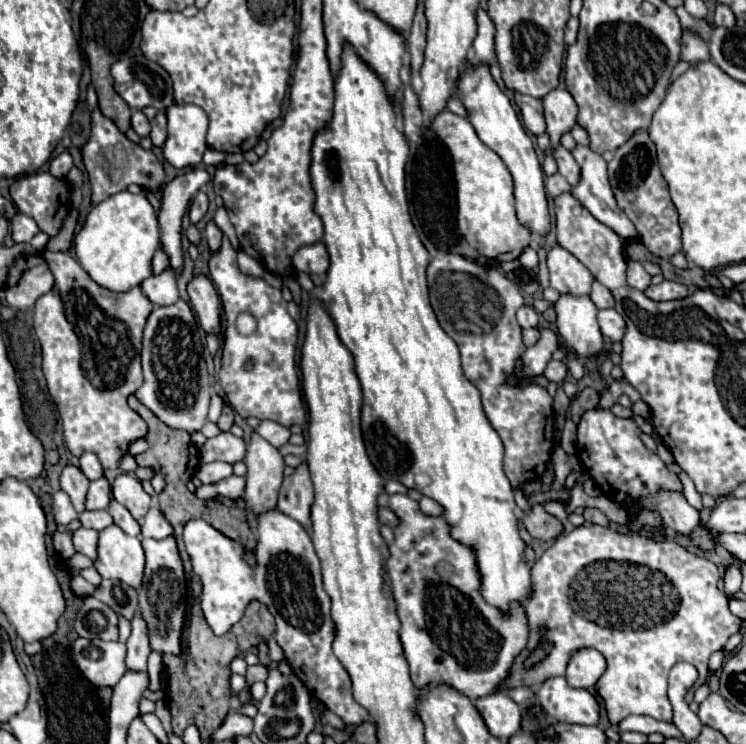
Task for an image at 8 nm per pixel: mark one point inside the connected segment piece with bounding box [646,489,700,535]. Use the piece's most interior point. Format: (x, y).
(677, 514)

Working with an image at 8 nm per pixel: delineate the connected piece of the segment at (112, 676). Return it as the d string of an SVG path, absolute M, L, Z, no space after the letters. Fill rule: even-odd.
M78 639L74 643L74 661L84 673L84 677L96 685L96 687L114 687L120 677L126 673L124 657L126 657L126 645L116 641L116 643L104 643L100 639L90 641L96 645L102 655L100 659L90 659L88 655L88 639Z

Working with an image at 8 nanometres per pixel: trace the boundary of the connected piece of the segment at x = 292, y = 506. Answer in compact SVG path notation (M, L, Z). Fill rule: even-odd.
M302 463L296 467L296 473L284 477L278 495L278 511L296 519L308 533L312 529L310 505L314 501L314 489L308 473L308 465Z

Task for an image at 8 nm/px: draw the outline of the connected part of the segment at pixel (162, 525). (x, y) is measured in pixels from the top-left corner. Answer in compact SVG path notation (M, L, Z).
M152 507L148 515L142 519L142 537L152 537L152 539L164 539L172 535L172 525L168 519L160 513L158 507Z

